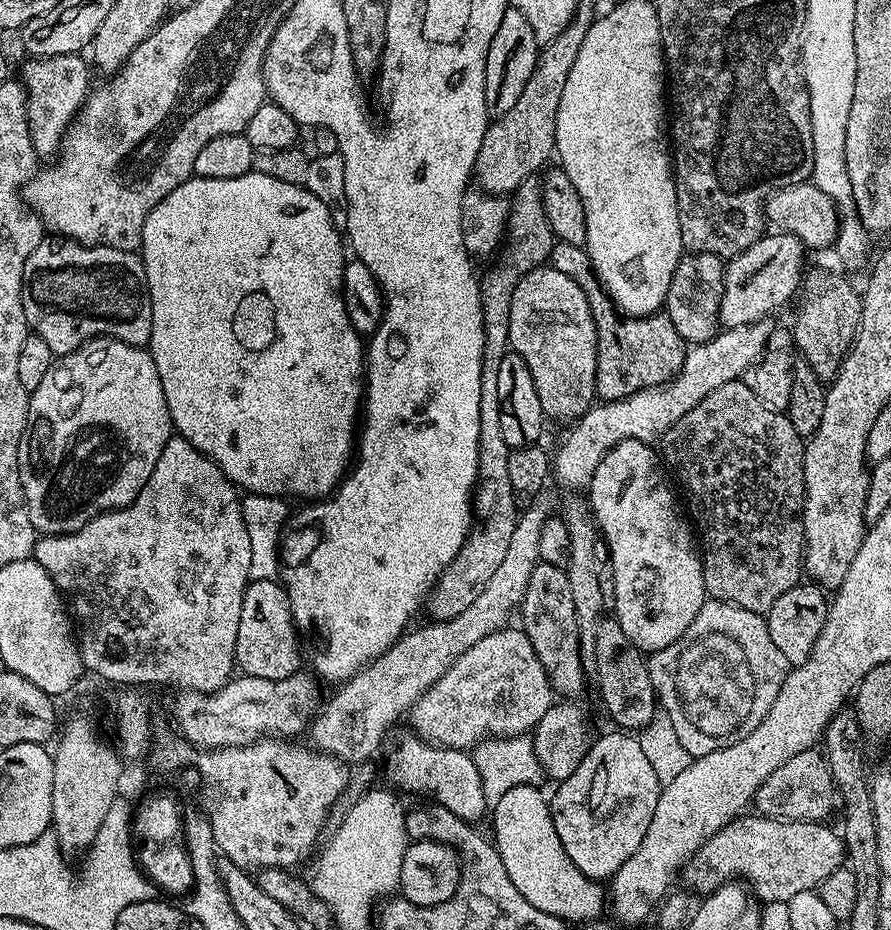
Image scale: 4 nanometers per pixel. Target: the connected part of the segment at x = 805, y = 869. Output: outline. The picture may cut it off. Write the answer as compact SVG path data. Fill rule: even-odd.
M741 815L715 832L696 851L696 868L683 869L682 880L684 876L693 893L707 894L729 882L746 882L756 899L764 904L788 901L794 894L819 889L820 883L845 863L846 849L841 833L827 828L827 823L748 815Z

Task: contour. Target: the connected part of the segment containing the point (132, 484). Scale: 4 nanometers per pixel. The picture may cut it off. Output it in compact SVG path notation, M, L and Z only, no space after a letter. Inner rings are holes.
M96 336L92 340L87 340L78 350L53 359L50 370L46 370L38 390L34 390L28 397L28 427L24 429L18 450L18 470L24 501L28 507L30 522L36 527L37 533L62 536L65 532L77 532L96 516L111 512L113 508L125 508L126 505L132 504L134 498L138 498L142 486L146 486L150 474L154 474L154 466L158 466L158 458L162 458L162 450L173 435L170 410L166 406L166 394L162 390L162 378L158 378L158 366L154 366L154 358L147 347L127 344L114 339L113 336Z

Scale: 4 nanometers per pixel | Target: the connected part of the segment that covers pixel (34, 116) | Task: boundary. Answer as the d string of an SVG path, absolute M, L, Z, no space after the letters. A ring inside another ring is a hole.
M80 54L75 56L41 56L29 59L27 62L29 64L24 68L22 83L26 89L26 99L28 102L28 129L30 129L30 138L34 142L34 150L37 157L55 157L62 147L64 134L68 131L68 125L76 119L80 109L84 107L84 101L90 95L90 87L88 88L88 68L90 72L90 64Z

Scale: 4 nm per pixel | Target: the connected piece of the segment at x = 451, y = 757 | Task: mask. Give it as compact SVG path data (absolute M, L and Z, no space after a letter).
M415 734L407 735L389 750L384 760L384 776L389 780L385 781L401 793L417 792L420 796L426 796L422 798L456 812L458 818L476 822L484 812L486 801L482 778L471 755L458 748L442 748L439 744L430 744Z

